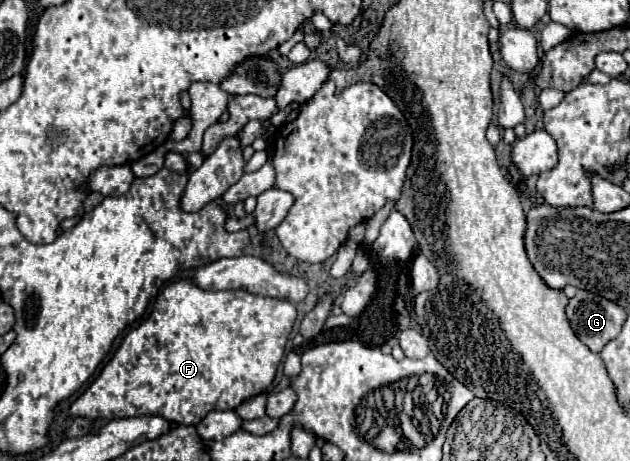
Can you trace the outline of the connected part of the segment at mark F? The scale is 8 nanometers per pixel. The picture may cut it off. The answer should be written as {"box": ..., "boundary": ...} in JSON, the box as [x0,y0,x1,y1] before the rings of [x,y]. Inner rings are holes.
{"box":[70,278,296,426],"boundary":[[[180,278],[176,282],[170,282],[168,286],[164,286],[164,290],[158,294],[158,300],[154,304],[152,314],[134,330],[130,330],[118,352],[112,356],[112,360],[104,366],[104,370],[100,372],[100,376],[90,384],[90,388],[72,404],[70,414],[74,416],[84,416],[84,418],[106,418],[106,420],[116,420],[116,418],[132,418],[132,416],[150,416],[150,414],[158,414],[162,418],[166,418],[168,422],[174,424],[192,424],[196,426],[210,410],[234,410],[236,406],[240,406],[244,400],[258,396],[262,392],[266,392],[276,376],[278,364],[284,356],[284,346],[288,340],[288,334],[292,330],[292,324],[296,320],[296,308],[292,306],[292,302],[282,300],[282,298],[262,298],[256,294],[250,294],[248,290],[202,290],[198,288],[190,278]]]}

